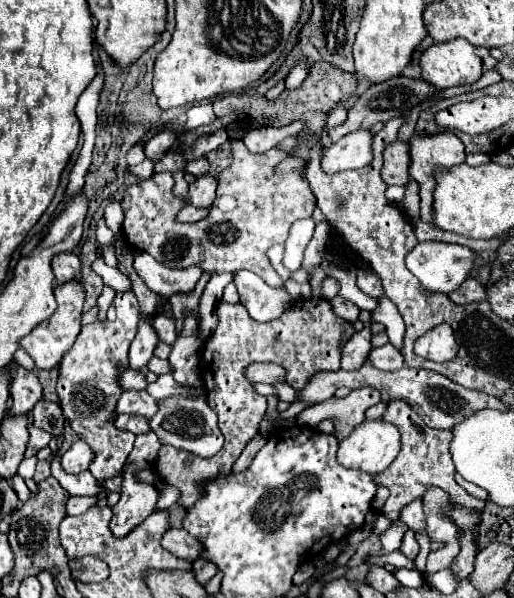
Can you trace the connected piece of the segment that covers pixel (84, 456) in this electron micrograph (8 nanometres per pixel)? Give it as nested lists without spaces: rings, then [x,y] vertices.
[[[76,441],[60,459],[62,469],[66,473],[80,473],[88,471],[92,465],[92,449],[84,441]]]

